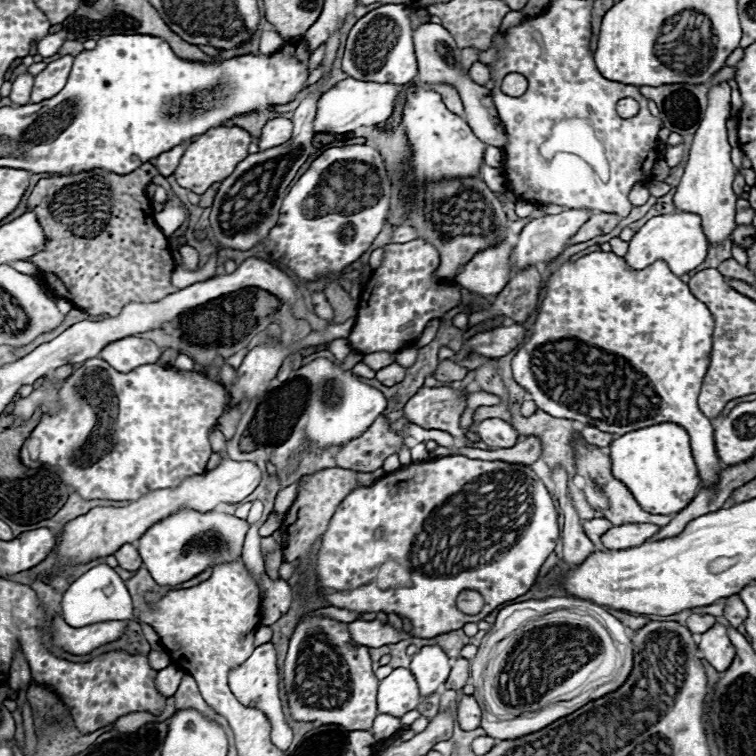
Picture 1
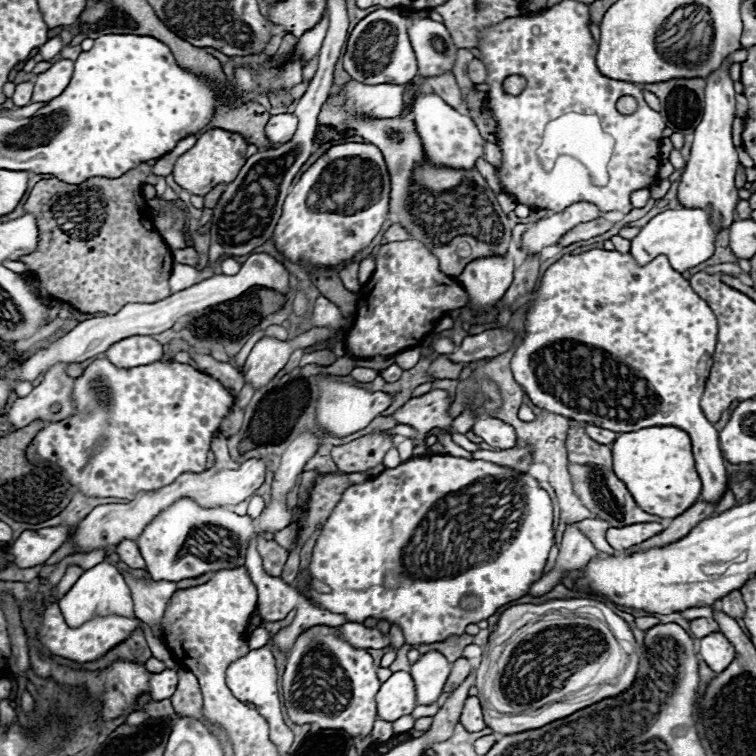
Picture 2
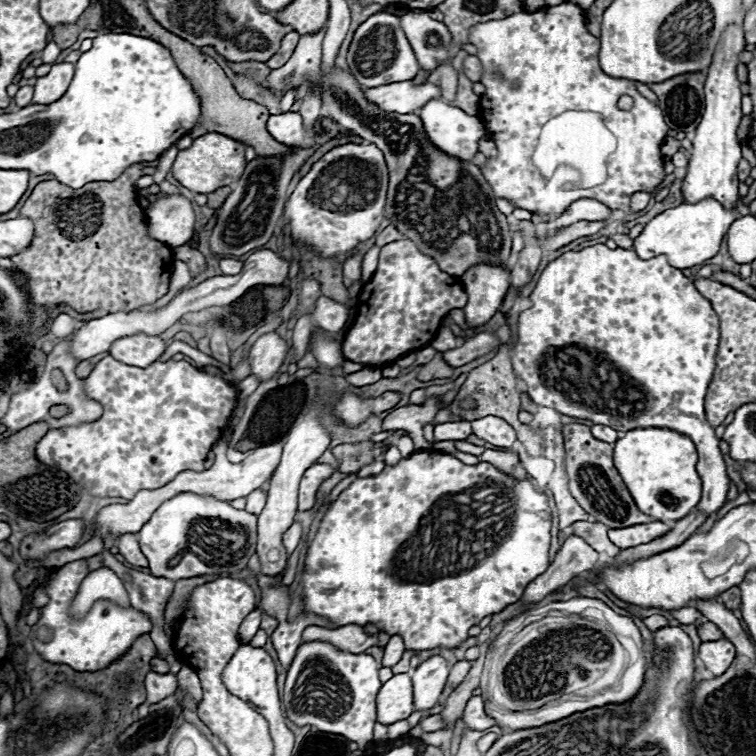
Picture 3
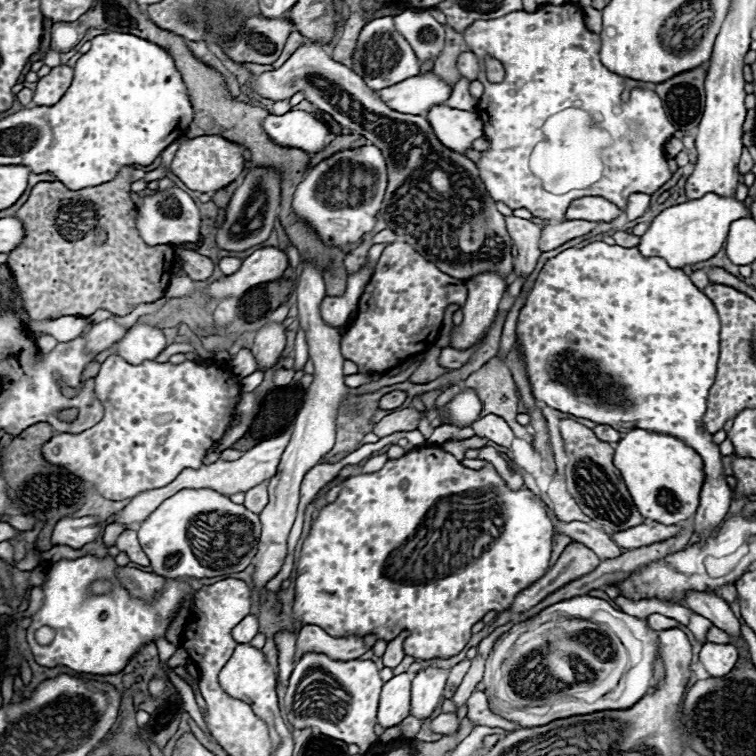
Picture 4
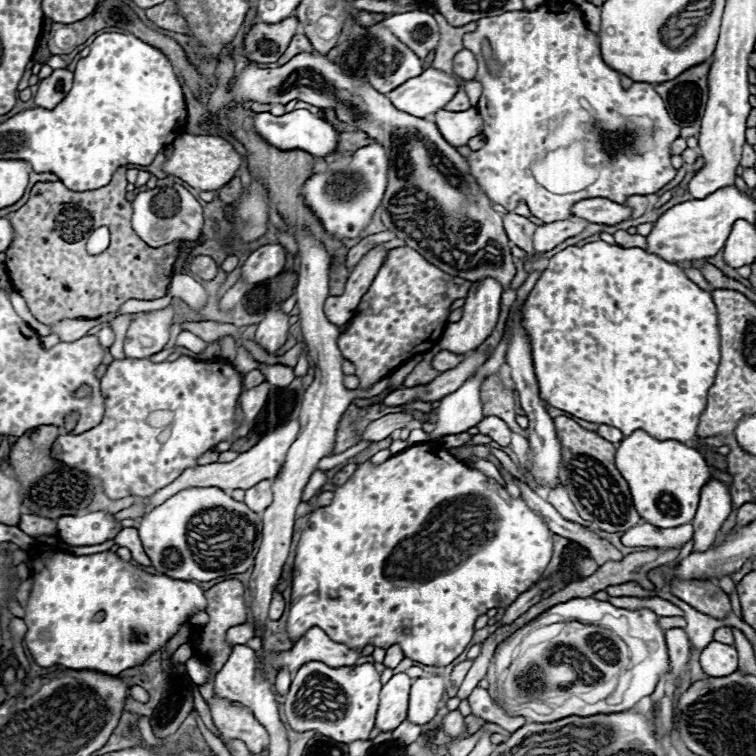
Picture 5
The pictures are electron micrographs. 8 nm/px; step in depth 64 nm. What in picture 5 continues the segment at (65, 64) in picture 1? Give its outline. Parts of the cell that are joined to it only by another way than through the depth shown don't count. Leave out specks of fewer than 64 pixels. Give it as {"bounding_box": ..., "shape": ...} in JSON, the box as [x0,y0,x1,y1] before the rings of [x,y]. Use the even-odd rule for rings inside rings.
{"bounding_box":[34,70,72,110],"shape":[[[54,70],[50,78],[44,78],[38,86],[34,102],[38,108],[52,110],[56,108],[72,88],[72,72],[70,70]]]}

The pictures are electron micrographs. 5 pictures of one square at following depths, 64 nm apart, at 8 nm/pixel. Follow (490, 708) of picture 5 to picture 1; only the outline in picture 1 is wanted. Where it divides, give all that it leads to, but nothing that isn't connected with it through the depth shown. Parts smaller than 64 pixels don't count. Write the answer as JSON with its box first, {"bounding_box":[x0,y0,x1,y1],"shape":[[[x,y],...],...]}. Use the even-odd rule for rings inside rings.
{"bounding_box":[458,696,482,730],"shape":[[[462,696],[460,704],[458,704],[458,722],[460,722],[462,730],[480,728],[480,720],[482,720],[482,712],[480,712],[476,698],[474,696]]]}

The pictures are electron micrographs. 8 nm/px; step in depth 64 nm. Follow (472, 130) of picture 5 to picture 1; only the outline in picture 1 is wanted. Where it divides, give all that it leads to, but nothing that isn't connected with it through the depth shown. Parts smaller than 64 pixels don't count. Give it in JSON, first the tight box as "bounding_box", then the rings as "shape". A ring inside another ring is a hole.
{"bounding_box":[402,86,486,180],"shape":[[[422,86],[408,88],[402,122],[410,144],[414,146],[410,176],[414,180],[442,180],[454,176],[478,176],[478,166],[484,160],[486,144],[480,142],[468,122],[450,112],[438,92],[424,90]]]}

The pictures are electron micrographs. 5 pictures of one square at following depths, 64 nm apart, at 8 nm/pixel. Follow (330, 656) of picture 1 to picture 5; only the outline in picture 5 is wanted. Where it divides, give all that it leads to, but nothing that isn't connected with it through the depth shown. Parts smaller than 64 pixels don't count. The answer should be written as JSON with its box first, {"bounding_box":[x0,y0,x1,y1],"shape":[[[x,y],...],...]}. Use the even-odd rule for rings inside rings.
{"bounding_box":[286,662,380,744],"shape":[[[322,662],[304,664],[296,672],[290,692],[286,694],[286,720],[296,732],[316,730],[330,740],[344,744],[368,740],[370,730],[374,728],[380,688],[380,672],[374,668],[374,664],[346,668],[328,668]]]}

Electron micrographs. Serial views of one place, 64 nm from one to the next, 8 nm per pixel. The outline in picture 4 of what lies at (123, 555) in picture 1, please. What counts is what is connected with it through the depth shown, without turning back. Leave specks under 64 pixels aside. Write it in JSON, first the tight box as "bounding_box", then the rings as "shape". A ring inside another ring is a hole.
{"bounding_box":[116,530,150,566],"shape":[[[124,530],[124,532],[118,536],[116,546],[128,554],[130,562],[140,564],[140,566],[150,566],[150,562],[148,562],[148,558],[146,558],[146,554],[142,552],[142,548],[140,548],[140,544],[138,544],[136,530]]]}

